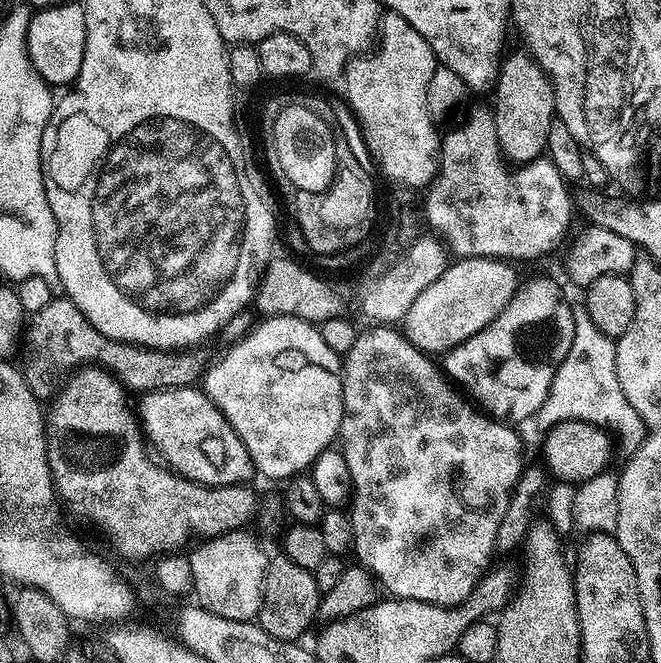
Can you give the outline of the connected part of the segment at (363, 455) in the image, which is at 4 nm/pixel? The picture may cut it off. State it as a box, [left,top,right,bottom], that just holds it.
[338,326,526,609]

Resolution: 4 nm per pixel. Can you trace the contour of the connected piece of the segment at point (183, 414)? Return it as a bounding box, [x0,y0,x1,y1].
[138,387,254,488]

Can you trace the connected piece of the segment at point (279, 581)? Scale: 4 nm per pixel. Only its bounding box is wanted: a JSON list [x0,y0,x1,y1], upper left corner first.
[255,554,321,641]

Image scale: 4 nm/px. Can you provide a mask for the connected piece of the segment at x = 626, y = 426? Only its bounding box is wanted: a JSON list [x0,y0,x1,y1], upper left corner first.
[535,311,644,446]

